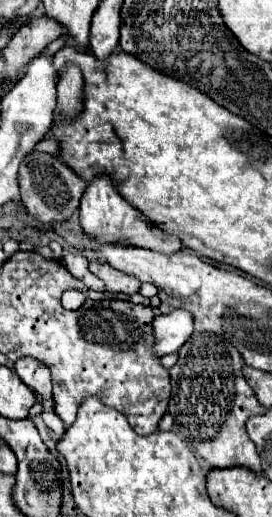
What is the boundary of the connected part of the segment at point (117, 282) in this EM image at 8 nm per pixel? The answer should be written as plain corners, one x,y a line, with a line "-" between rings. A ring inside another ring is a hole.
89,263
89,269
91,269
93,275
103,279
105,289
109,293
133,295
133,293
139,293
139,289
141,289
141,281
139,279
135,279
135,277
123,273
123,271
117,271
107,263

